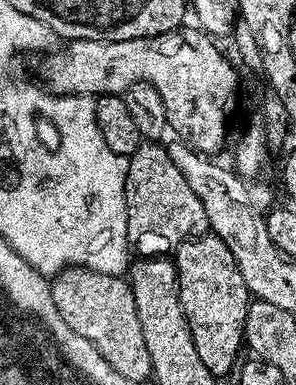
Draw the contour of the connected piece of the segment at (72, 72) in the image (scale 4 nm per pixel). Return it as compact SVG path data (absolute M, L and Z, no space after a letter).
M189 25L176 31L168 31L150 39L131 41L87 41L75 39L64 44L65 48L46 54L41 63L44 86L54 95L121 95L131 85L150 83L159 89L163 105L167 109L167 121L172 130L177 130L182 140L203 155L216 156L217 150L229 135L229 106L237 95L237 73L229 59L216 47L218 45L200 29L192 31Z

